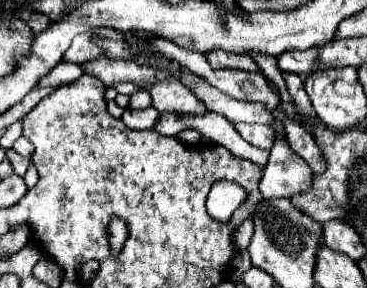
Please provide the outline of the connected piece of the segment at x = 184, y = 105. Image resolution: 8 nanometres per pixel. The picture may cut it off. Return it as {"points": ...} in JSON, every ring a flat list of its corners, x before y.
{"points":[[166,78,150,86,152,106,158,112,178,112,178,114,202,114,206,106,176,78]]}

